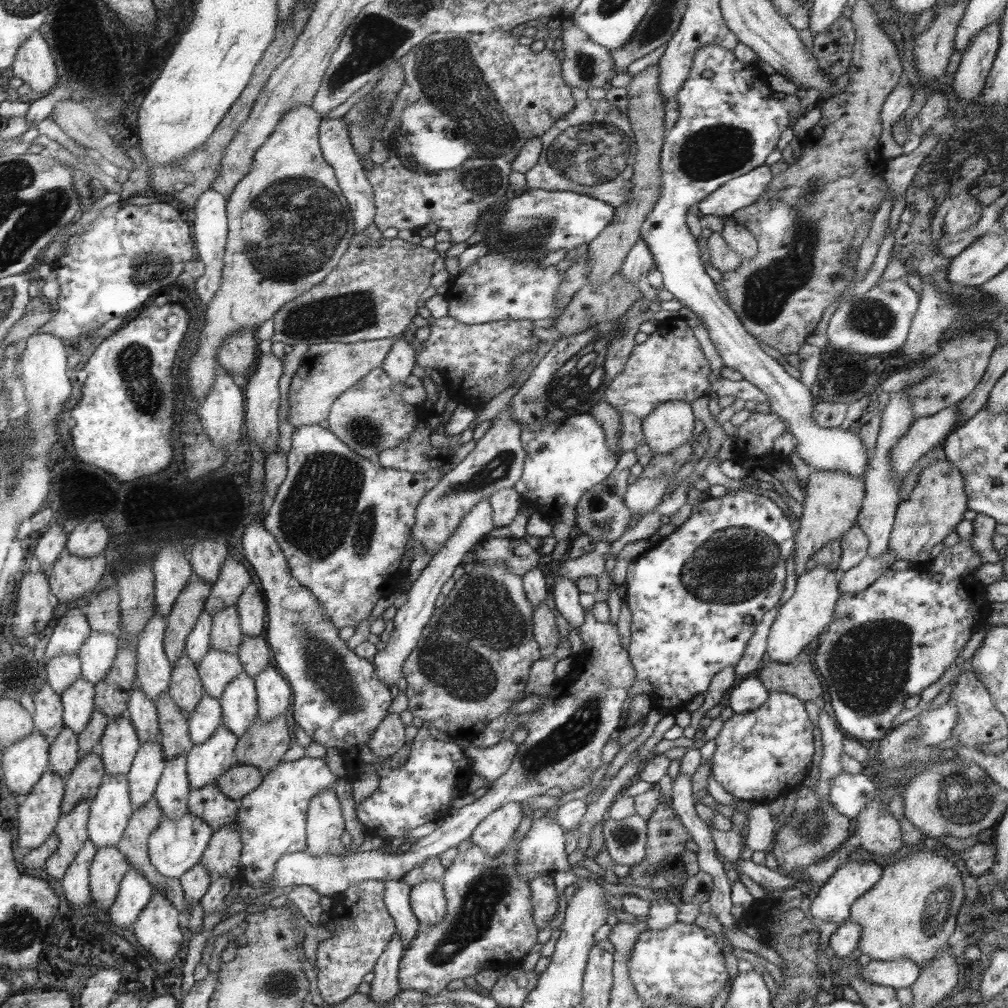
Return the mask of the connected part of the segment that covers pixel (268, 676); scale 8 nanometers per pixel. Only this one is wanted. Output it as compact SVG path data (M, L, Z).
M269 665L254 677L257 692L257 717L262 722L282 716L290 707L292 688L274 665Z

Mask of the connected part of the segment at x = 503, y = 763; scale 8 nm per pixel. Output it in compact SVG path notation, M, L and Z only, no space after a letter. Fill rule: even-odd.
M502 739L497 744L485 748L477 747L472 740L468 741L470 745L464 750L471 762L473 774L486 779L486 786L489 788L496 779L508 772L516 752L519 751L519 744L511 739Z

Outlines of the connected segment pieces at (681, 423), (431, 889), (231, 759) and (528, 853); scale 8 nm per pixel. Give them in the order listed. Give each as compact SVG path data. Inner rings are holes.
M668 400L659 404L650 416L641 420L645 443L653 454L667 454L694 438L694 414L690 403Z
M425 880L412 887L410 906L419 924L440 924L447 916L447 895L443 883Z
M223 721L215 730L215 733L202 744L195 744L187 753L187 772L191 790L195 788L204 788L208 784L215 782L222 775L226 774L235 762L235 747L239 742L238 736L234 736Z
M551 816L534 821L524 839L518 844L519 874L530 882L537 874L570 872L565 848L565 828Z

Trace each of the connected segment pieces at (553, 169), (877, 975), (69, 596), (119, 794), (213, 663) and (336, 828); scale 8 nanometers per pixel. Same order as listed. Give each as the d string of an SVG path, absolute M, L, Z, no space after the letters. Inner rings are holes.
M587 97L576 103L574 111L568 112L568 114L561 116L559 120L550 128L546 134L539 137L542 144L542 153L540 154L538 163L534 164L532 168L525 173L528 189L542 189L544 191L562 191L562 192L578 192L588 194L590 197L596 198L596 200L603 201L605 204L610 204L614 209L622 207L628 203L632 192L632 179L635 176L636 165L636 134L633 128L633 122L627 113L622 113L618 109L616 103L611 103L608 98L594 100Z
M909 958L898 960L873 960L862 965L859 973L862 978L877 984L899 989L909 987L918 978L921 969Z
M67 552L51 566L47 579L52 594L56 596L58 603L78 600L100 582L104 568L104 554L84 558Z
M128 776L103 777L99 794L91 801L87 832L94 846L118 846L125 836L129 818L136 809L131 803Z
M210 648L204 659L197 665L197 670L208 697L220 700L226 685L242 673L243 665L237 654Z
M335 790L319 792L309 805L306 852L312 856L344 853L340 836L344 834L344 818Z

